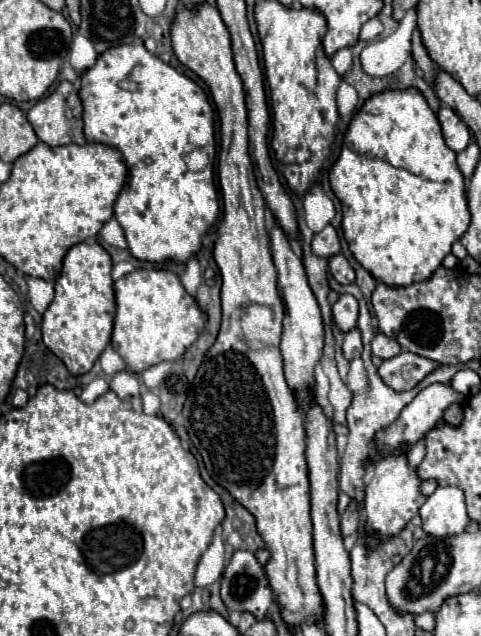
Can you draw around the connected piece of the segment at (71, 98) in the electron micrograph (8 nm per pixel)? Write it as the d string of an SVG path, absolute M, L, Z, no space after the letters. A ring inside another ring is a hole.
M61 82L55 92L41 98L29 112L27 120L31 122L37 138L49 146L61 146L61 144L85 144L83 138L83 120L81 120L81 100L71 82Z

